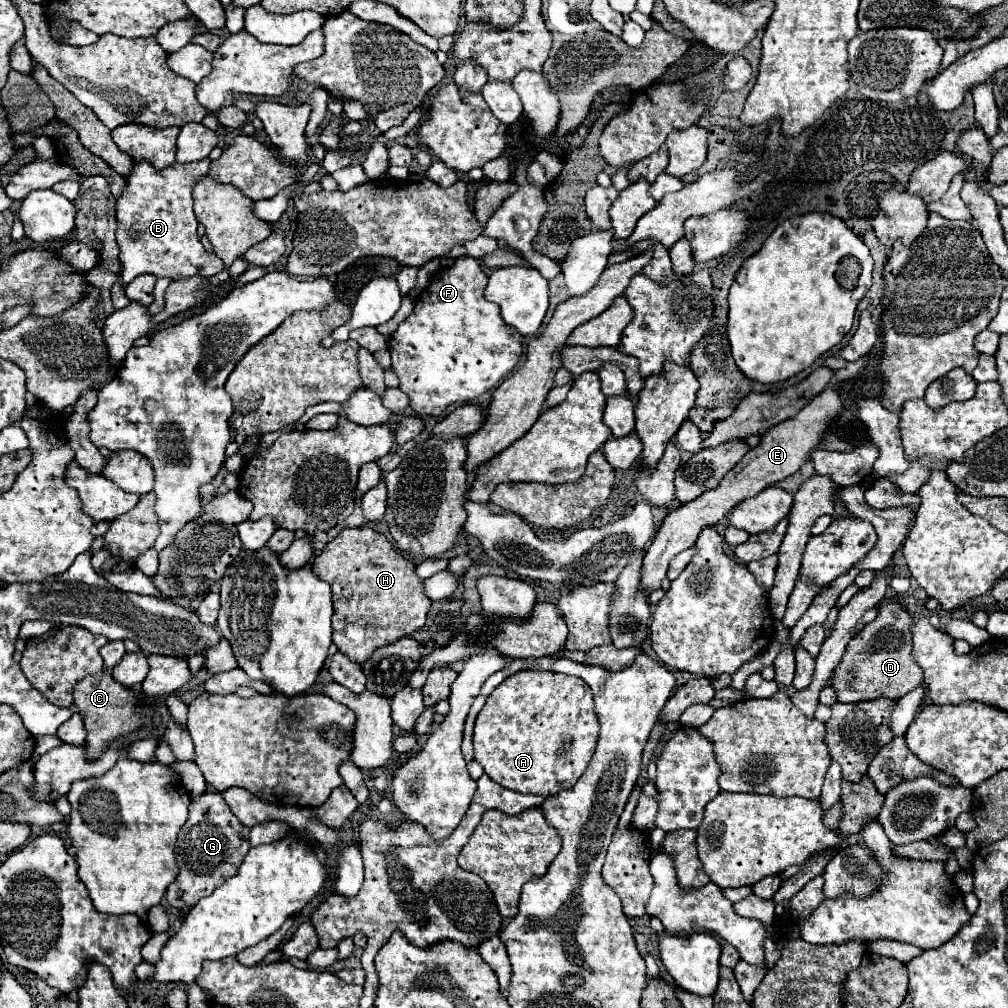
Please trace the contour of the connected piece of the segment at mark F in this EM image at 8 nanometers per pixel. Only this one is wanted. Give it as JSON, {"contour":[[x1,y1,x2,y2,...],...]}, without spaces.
{"contour":[[458,257,450,267,440,267,428,281,426,289,414,301,414,313,410,313,398,329,390,335,390,371,396,373,400,389,410,397,410,407,418,415,442,415,452,403,468,403,494,389,520,361,522,337,506,325,500,317,500,307,484,299,486,273,478,259]]}

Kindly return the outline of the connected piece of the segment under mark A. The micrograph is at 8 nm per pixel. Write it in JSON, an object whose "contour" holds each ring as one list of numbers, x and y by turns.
{"contour":[[520,671,512,677,508,677,504,683,500,683,492,695,486,699,486,705,482,707,482,711,476,717,476,727,474,727,474,759,484,767,486,775,500,783,502,787,510,789,510,791,518,791,518,793,540,793,540,795,556,795,562,789,570,789,580,775,584,773,588,761,592,759,594,747,598,741,598,717,594,711,594,701,592,701,592,693,588,689,588,685,584,681,580,681,578,677,570,677,570,675,562,675,562,673,548,673,548,671]]}

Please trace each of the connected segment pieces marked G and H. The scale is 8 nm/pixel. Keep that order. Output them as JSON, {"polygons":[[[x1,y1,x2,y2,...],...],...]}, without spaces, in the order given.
{"polygons":[[[204,793,190,805,188,821,184,823,176,841,176,861,180,875,168,885,166,899,174,909,194,907,202,897,208,897,228,877,238,873,244,855,250,849,250,829,238,821,220,793]],[[346,527,332,541,326,543,322,553,314,559,312,571,332,585,334,615,332,615,332,641,352,661,364,663,374,649,388,645,400,637,408,637,426,623,426,613,432,601,424,593,424,581,416,575,416,561,398,553,392,543,370,527]]]}

